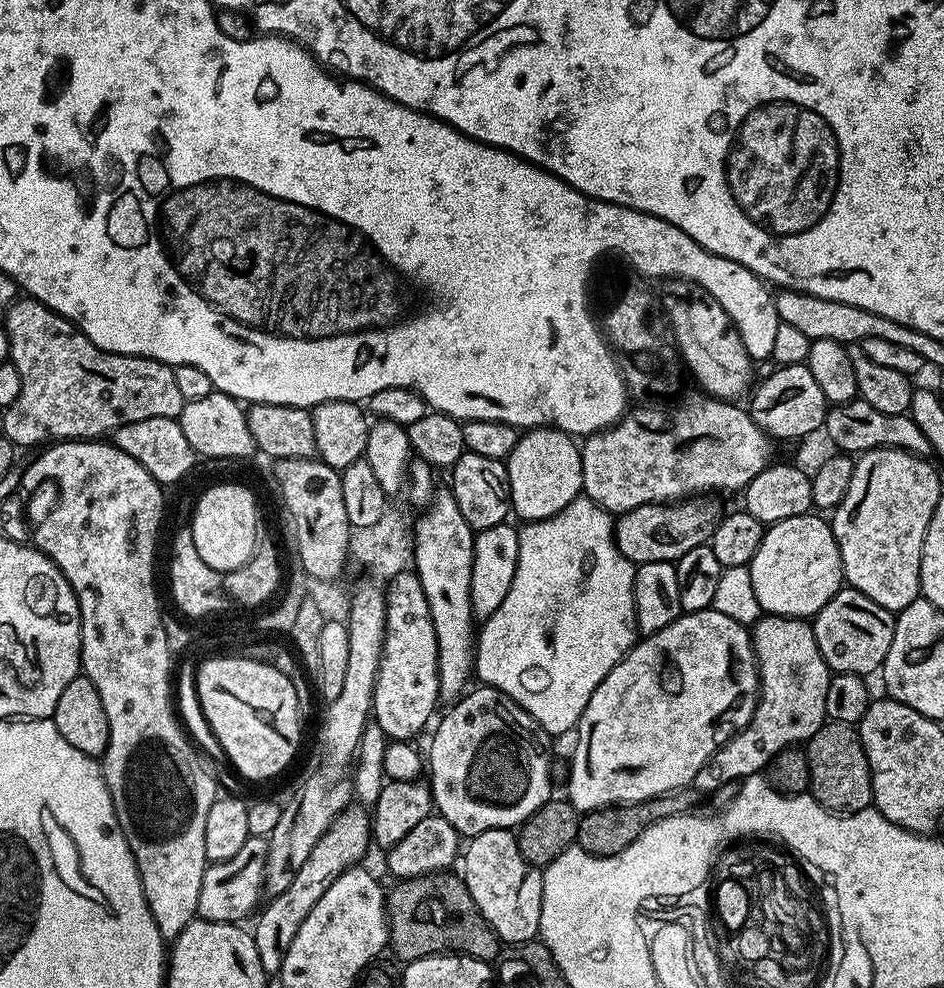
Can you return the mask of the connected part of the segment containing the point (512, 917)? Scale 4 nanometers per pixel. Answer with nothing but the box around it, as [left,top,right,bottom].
[462,828,544,945]

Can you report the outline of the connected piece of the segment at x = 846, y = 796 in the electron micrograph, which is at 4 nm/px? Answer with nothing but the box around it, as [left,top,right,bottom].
[806,720,872,815]

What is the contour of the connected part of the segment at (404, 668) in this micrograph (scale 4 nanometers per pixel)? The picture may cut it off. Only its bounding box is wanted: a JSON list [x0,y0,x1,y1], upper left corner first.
[372,570,441,741]

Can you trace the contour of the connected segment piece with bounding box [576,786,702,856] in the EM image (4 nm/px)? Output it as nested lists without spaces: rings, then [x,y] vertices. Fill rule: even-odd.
[[[689,786],[667,792],[664,796],[643,800],[637,804],[618,804],[610,808],[585,812],[580,816],[578,822],[576,844],[592,856],[613,856],[626,850],[626,846],[630,846],[630,842],[634,842],[634,838],[638,838],[638,834],[642,834],[642,830],[650,830],[650,826],[654,826],[654,822],[662,822],[662,818],[674,818],[695,813],[699,809],[696,807],[699,806],[700,800],[702,800],[702,793],[696,787]]]

